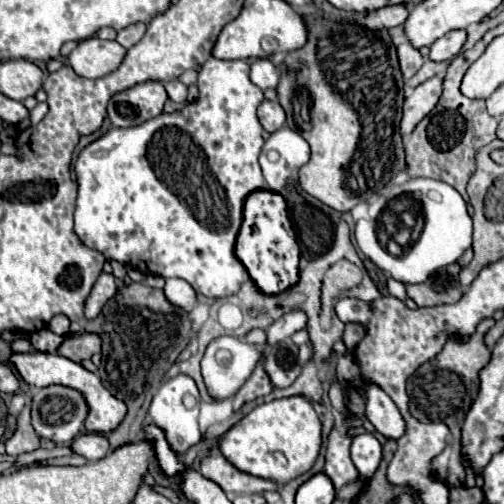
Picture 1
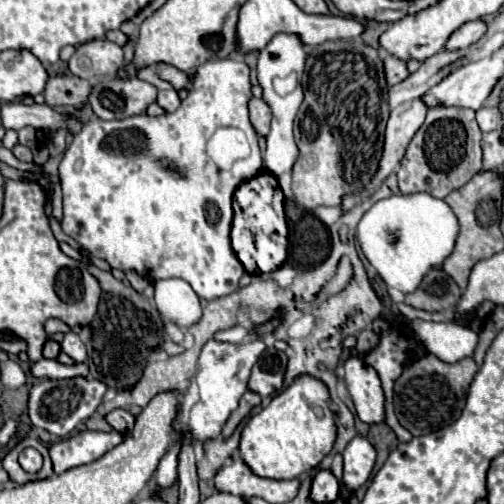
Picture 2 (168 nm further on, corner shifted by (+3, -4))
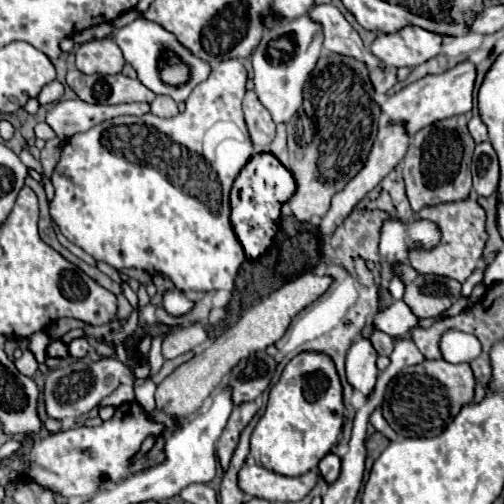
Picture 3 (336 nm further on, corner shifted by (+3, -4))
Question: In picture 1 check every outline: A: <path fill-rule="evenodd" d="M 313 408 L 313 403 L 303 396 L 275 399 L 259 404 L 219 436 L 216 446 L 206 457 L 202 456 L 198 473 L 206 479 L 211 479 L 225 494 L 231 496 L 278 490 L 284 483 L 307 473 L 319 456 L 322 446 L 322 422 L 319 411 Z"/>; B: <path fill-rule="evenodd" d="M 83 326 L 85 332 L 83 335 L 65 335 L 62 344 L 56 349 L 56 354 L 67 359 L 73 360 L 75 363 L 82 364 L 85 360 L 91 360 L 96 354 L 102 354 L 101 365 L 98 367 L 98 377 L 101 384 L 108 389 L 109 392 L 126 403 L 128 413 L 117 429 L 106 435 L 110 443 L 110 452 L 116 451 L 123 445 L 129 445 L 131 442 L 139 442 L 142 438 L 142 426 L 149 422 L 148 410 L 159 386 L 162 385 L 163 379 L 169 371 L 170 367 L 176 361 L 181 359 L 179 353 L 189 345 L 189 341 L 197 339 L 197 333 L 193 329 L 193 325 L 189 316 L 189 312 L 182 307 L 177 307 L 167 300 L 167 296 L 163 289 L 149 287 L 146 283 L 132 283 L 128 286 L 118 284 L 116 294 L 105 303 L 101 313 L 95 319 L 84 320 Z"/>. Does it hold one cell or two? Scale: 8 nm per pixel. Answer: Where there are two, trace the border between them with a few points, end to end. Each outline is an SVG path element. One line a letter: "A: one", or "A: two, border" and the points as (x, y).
A: two, border (214, 447), (236, 468), (255, 476), (270, 479), (279, 486)
B: two, border (85, 332), (95, 332), (102, 339), (102, 353)

